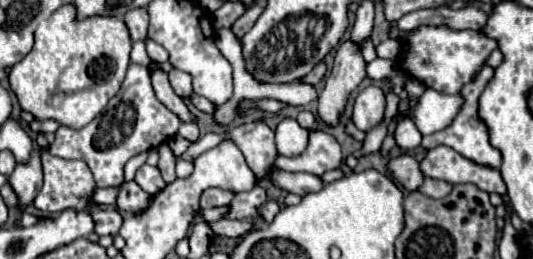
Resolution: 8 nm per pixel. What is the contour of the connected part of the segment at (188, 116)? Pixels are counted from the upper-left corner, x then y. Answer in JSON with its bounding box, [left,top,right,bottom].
[151,69,197,123]

